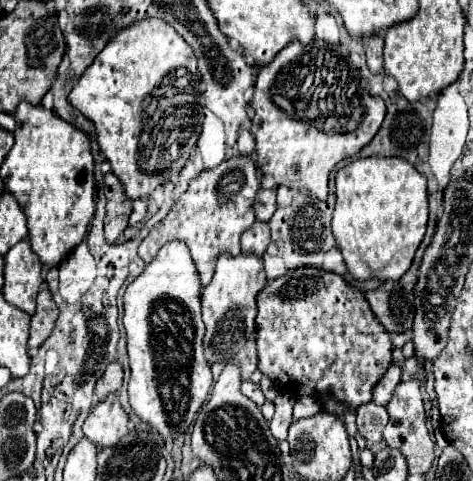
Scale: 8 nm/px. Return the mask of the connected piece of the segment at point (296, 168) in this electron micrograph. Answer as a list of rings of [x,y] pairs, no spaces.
[[[342,34],[340,42],[334,44],[322,40],[312,40],[308,46],[290,42],[270,64],[262,66],[254,84],[254,98],[250,102],[254,108],[254,118],[250,132],[256,140],[258,170],[272,176],[278,186],[308,190],[318,200],[326,200],[328,176],[332,168],[340,160],[354,156],[360,148],[364,148],[384,120],[384,100],[370,96],[368,78],[370,72],[366,68],[364,46],[360,40],[352,40],[348,34]]]

